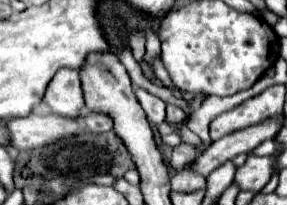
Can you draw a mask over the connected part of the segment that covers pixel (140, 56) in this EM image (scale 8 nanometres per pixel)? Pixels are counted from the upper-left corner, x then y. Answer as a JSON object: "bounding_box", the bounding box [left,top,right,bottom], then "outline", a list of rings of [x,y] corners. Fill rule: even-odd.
{"bounding_box":[130,28,146,64],"outline":[[[136,28],[136,30],[130,34],[130,46],[132,46],[132,50],[134,50],[135,60],[138,60],[138,62],[142,64],[142,62],[144,62],[144,52],[146,52],[146,48],[144,48],[144,34],[142,34],[140,28]]]}

